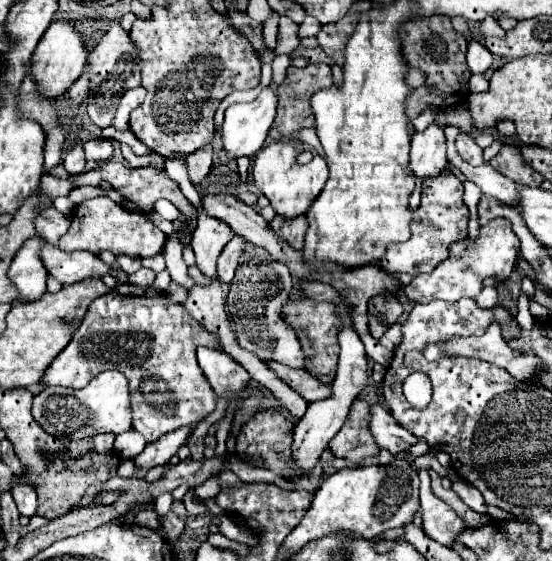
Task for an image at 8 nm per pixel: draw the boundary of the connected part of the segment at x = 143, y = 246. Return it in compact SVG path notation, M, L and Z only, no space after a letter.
M100 196L100 198L84 200L72 210L72 226L70 226L68 234L60 240L60 249L66 252L85 250L92 252L92 254L100 254L102 250L110 250L112 254L146 258L146 256L160 254L164 244L166 244L164 232L158 230L148 220L146 214L130 212L122 204L110 200L108 196Z

